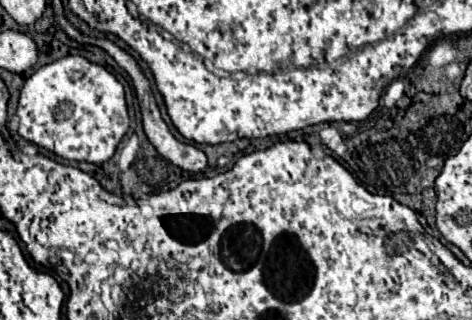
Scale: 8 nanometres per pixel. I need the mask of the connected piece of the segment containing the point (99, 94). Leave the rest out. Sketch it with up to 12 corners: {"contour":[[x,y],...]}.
{"contour":[[84,56],[38,68],[18,134],[108,162],[130,124],[122,84]]}

